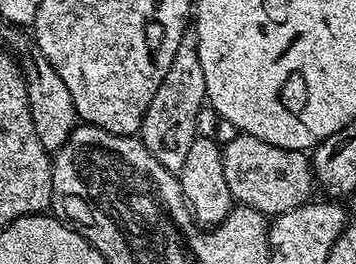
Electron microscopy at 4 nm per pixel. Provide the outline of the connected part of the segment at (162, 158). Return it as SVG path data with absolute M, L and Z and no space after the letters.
M188 31L184 33L181 43L177 43L177 55L173 55L173 63L169 63L169 71L165 71L165 79L157 87L138 132L149 155L153 155L161 167L173 174L178 175L181 167L185 167L187 152L189 147L193 147L197 136L198 113L206 101L205 71L201 71L197 35Z

